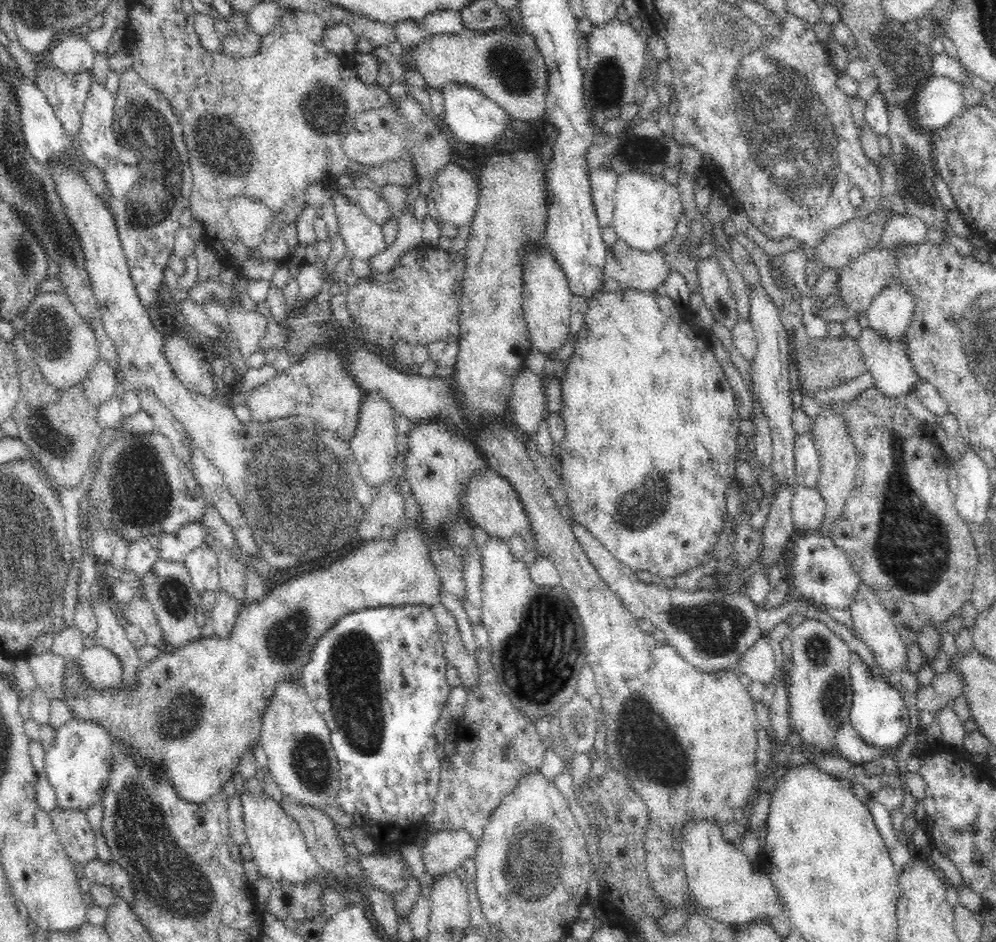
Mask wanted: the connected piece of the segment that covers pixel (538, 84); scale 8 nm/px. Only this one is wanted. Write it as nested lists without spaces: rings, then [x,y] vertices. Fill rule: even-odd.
[[[519,7],[509,14],[505,24],[496,28],[477,31],[464,27],[457,34],[427,35],[421,44],[409,49],[403,64],[406,70],[416,67],[428,89],[440,90],[448,83],[464,83],[526,124],[538,122],[546,110],[550,72],[540,53],[539,42],[524,27]]]

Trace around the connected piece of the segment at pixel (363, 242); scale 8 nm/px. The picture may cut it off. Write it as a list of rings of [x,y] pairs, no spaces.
[[[340,192],[336,193],[333,201],[338,216],[338,233],[353,257],[368,263],[373,256],[389,249],[384,243],[381,225],[368,218],[358,205],[350,204]]]

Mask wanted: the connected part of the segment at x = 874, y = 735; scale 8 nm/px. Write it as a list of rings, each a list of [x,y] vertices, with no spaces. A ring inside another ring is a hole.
[[[851,652],[849,662],[853,690],[852,706],[849,712],[851,725],[856,729],[856,734],[860,735],[860,740],[873,750],[880,750],[880,752],[896,750],[907,737],[911,725],[908,706],[902,699],[900,691],[886,683],[883,678],[874,676],[869,666],[856,652]]]

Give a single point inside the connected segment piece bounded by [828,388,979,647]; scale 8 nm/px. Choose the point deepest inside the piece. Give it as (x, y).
(900, 529)

